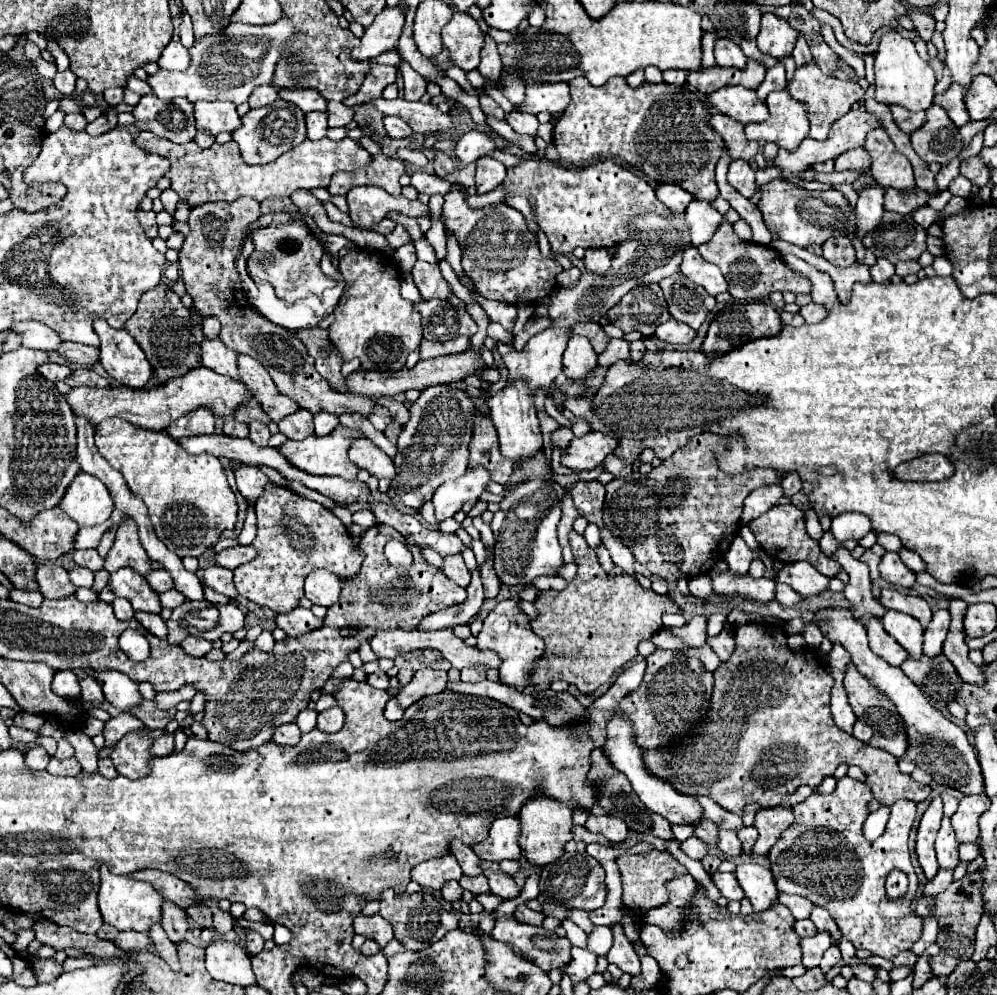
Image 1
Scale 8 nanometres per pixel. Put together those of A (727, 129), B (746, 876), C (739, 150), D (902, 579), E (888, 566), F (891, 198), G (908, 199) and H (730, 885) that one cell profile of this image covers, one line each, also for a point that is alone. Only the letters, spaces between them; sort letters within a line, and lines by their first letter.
A C
B
D E
F G
H

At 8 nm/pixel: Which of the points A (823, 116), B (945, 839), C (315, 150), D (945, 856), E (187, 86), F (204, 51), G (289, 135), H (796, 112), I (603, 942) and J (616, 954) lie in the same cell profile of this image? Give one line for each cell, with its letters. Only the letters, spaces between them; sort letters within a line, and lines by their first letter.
A
B D
C
E F
G
H
I
J

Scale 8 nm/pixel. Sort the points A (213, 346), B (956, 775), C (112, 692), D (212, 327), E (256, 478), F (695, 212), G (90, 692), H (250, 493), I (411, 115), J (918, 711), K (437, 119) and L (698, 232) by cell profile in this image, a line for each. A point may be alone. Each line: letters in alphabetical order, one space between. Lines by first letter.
A
B J
C
D
E H
F L
G
I K

